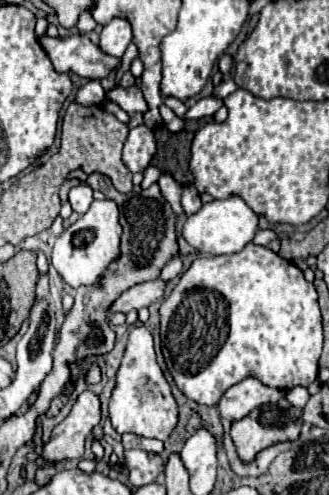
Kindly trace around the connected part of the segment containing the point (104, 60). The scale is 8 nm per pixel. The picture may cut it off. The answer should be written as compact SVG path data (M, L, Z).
M74 34L70 38L40 38L42 48L54 64L56 72L76 72L88 80L108 78L120 66L120 60L104 54L88 36Z

